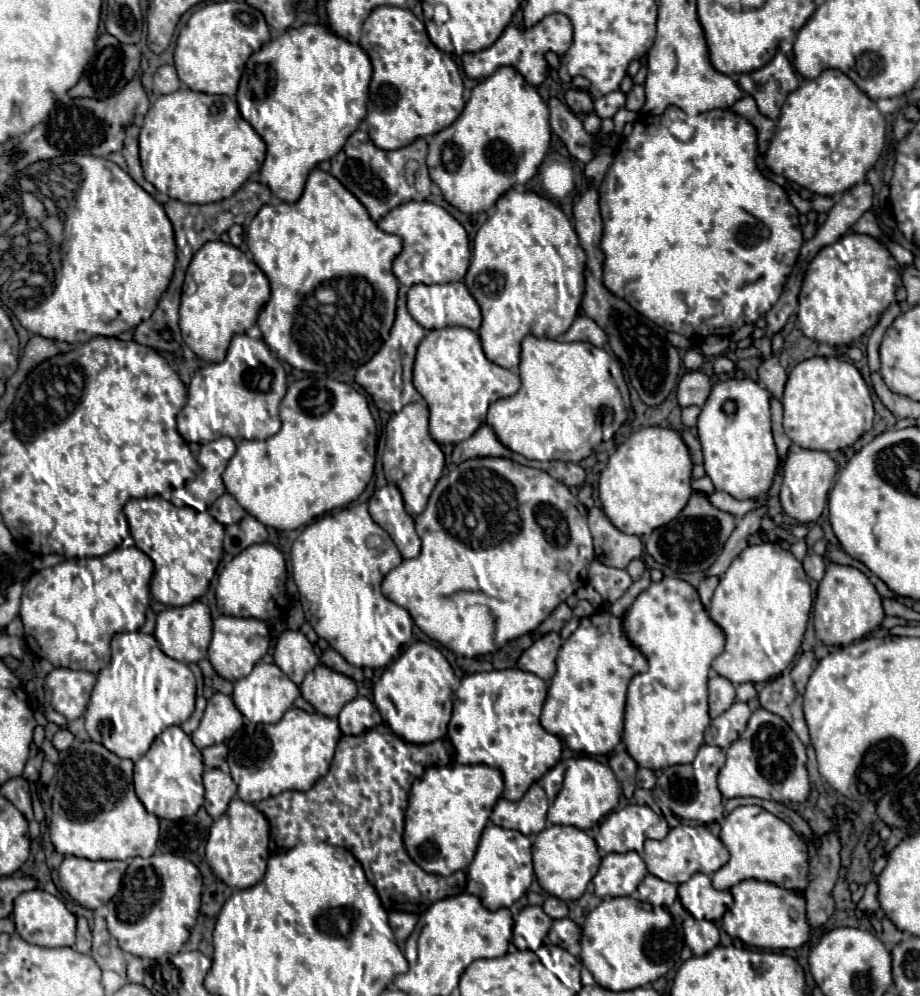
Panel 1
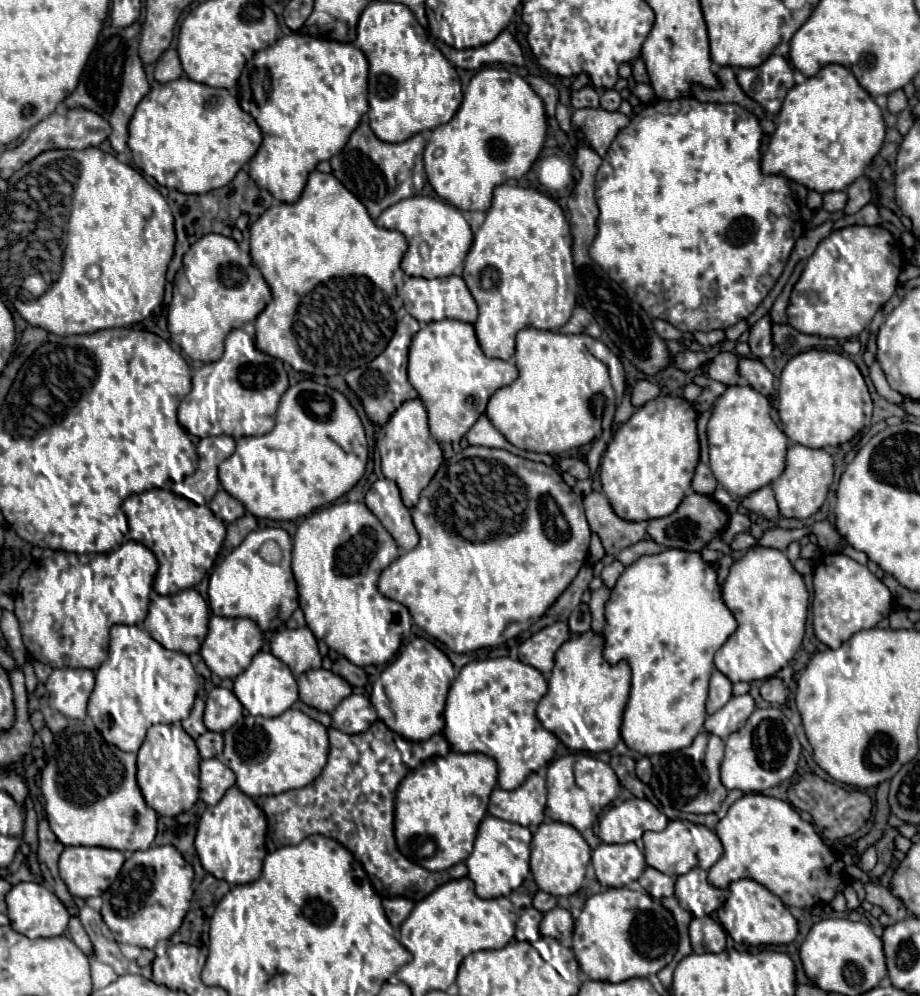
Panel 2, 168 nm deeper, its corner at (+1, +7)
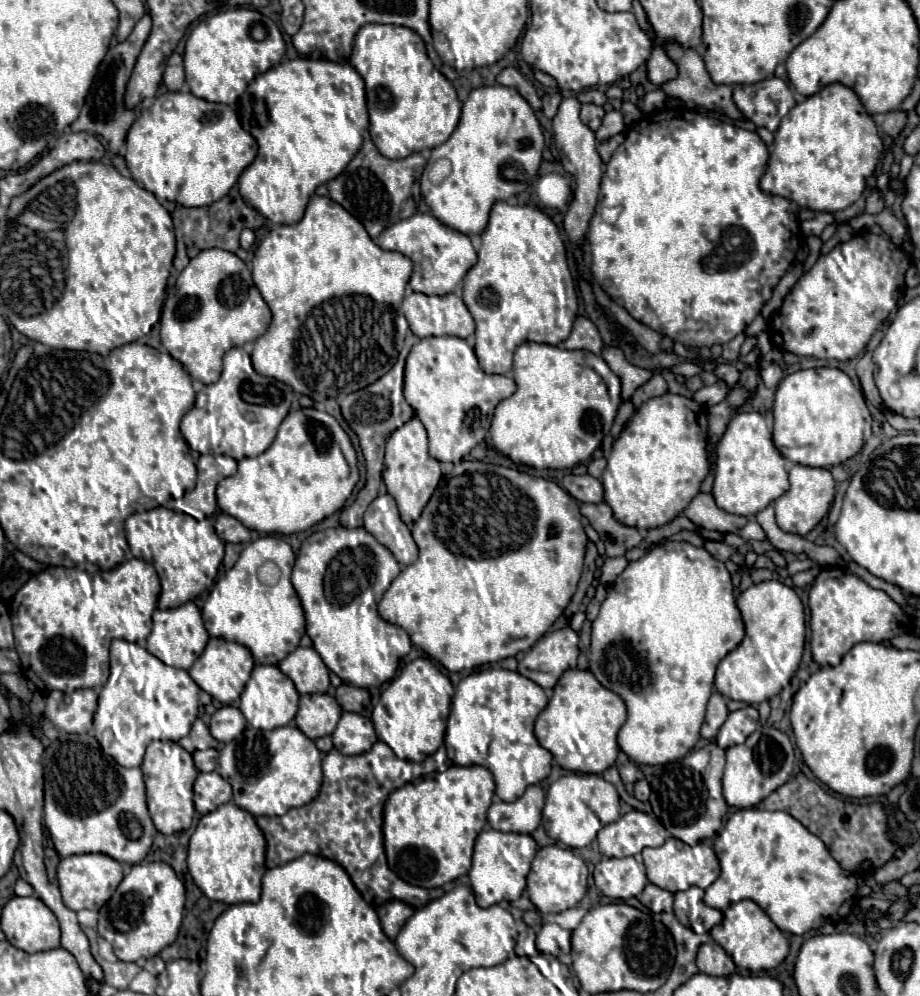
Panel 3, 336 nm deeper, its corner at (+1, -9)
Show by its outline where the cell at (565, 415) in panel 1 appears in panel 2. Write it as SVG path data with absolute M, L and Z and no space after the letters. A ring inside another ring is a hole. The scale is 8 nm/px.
M523 328L517 334L515 358L519 378L509 386L499 388L487 404L487 416L491 424L513 446L541 454L563 454L571 448L589 444L595 436L601 434L601 416L605 410L605 402L611 400L615 404L615 392L609 380L607 366L589 352L589 346L593 342L595 340L585 334L557 334L537 328Z

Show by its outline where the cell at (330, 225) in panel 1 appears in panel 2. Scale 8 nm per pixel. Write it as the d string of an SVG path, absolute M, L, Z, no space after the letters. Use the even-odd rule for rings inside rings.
M313 170L309 174L307 186L301 194L301 198L295 204L279 204L279 206L271 206L267 212L263 212L263 216L259 216L257 222L253 222L251 226L251 258L257 264L257 268L261 270L265 282L269 284L271 292L273 292L273 300L267 304L267 308L257 316L255 320L255 346L273 356L279 358L287 364L291 364L293 370L297 372L307 372L307 374L315 374L315 376L337 376L337 374L345 374L353 368L365 366L371 360L375 360L385 346L391 340L391 330L395 330L395 314L403 306L399 300L399 286L403 286L403 270L401 270L401 258L407 252L407 240L405 236L401 236L401 232L395 230L385 230L379 228L371 216L367 214L367 208L333 176L333 174L323 174L319 170Z

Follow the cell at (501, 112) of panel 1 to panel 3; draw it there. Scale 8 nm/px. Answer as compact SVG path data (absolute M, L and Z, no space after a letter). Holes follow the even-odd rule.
M501 84L495 86L481 86L475 88L469 98L463 104L461 120L451 134L451 138L431 150L431 158L425 166L421 176L421 195L431 212L443 222L455 228L463 234L481 234L489 220L489 210L495 202L507 200L513 194L519 194L527 188L527 182L519 180L507 180L503 176L505 166L521 166L529 176L535 176L541 164L541 152L543 152L543 132L539 126L539 120L533 112L533 108L527 104L527 100L515 90L505 88Z

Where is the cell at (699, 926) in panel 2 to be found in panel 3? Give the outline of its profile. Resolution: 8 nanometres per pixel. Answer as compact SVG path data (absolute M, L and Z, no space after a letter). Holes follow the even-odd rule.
M717 942L699 946L697 968L699 968L699 972L709 974L709 976L729 976L735 972L733 960Z

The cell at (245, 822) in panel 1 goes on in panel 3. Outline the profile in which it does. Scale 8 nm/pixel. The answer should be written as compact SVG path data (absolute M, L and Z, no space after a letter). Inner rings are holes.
M227 802L199 820L189 840L187 864L195 884L207 898L225 904L257 902L261 894L261 878L265 874L263 832L257 828L257 822L249 812Z

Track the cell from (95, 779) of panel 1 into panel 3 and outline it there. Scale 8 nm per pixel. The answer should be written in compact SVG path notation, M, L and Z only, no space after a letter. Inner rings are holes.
M61 732L43 756L45 766L45 826L61 858L99 852L123 864L139 864L151 850L155 826L145 804L145 784L139 768L121 768L113 758L103 756L99 742L89 734Z

